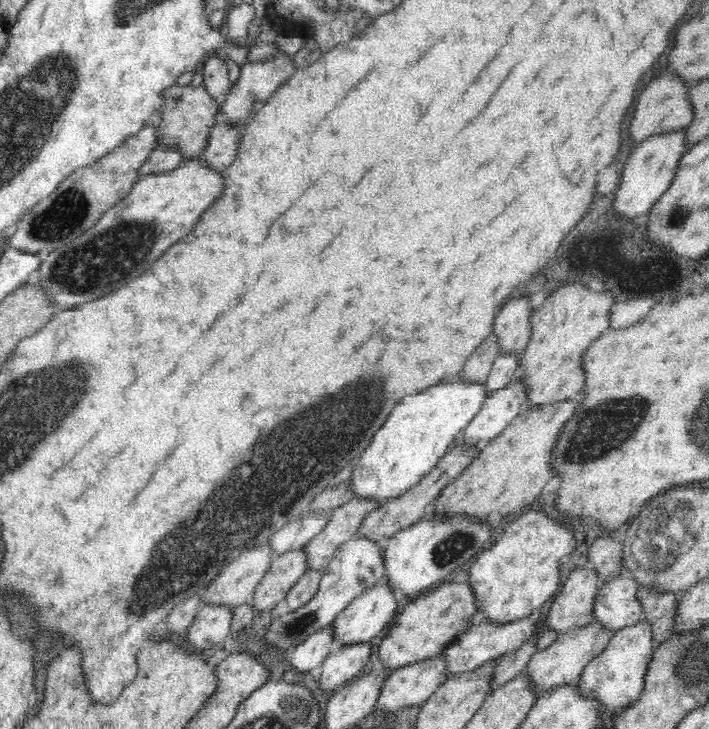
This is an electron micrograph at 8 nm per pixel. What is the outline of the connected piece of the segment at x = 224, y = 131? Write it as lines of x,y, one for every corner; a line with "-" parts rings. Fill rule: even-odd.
221,116
217,118
217,122
208,129
205,147
197,160
203,162
208,169
214,172
223,173
225,167
232,164
243,128
244,126
231,128
221,123

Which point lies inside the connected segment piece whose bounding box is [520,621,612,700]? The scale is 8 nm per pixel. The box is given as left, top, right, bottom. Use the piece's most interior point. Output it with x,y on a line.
562,661

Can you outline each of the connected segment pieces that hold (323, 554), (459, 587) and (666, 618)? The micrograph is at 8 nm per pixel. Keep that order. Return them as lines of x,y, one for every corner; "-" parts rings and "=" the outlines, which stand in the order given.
353,496
343,506
328,512
324,528
302,548
307,570
323,571
340,546
356,536
367,514
378,507
379,504
370,498
=
442,582
430,594
424,594
416,600
410,600
403,612
392,622
386,636
380,640
378,661
382,662
385,669
393,670
441,656
441,652
464,633
475,622
475,618
475,600
469,586
460,582
=
639,589
636,593
635,599
641,604
643,620
651,626
653,652
673,634
674,605
678,596
652,589

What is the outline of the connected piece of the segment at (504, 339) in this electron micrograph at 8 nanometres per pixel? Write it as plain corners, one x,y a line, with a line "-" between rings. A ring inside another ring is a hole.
530,296
510,299
492,317
491,334
497,342
498,356
518,355
528,344

